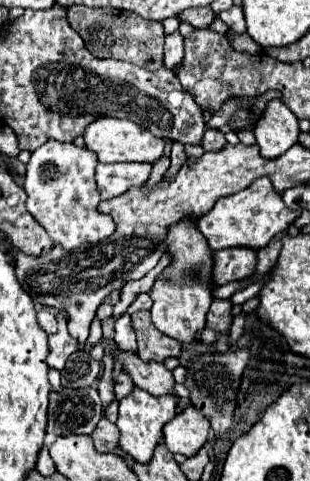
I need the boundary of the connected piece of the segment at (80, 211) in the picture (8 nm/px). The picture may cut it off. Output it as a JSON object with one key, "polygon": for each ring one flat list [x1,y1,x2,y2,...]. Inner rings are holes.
{"polygon":[[48,140,36,148,28,162,24,190,28,194,26,208,36,222,50,234,50,238,62,244,66,250,74,250,80,244,98,244,114,232,114,220,96,210,100,194,94,180,94,168,98,158,88,148]]}

